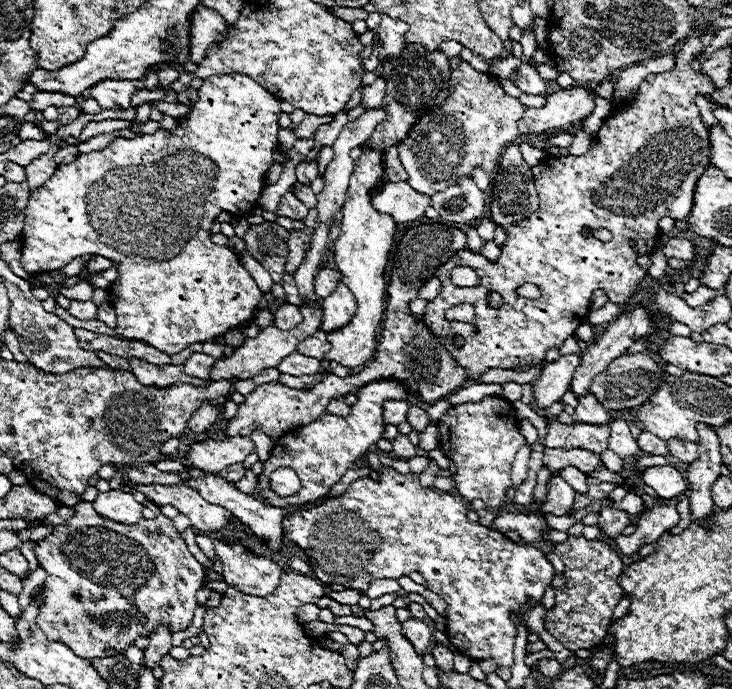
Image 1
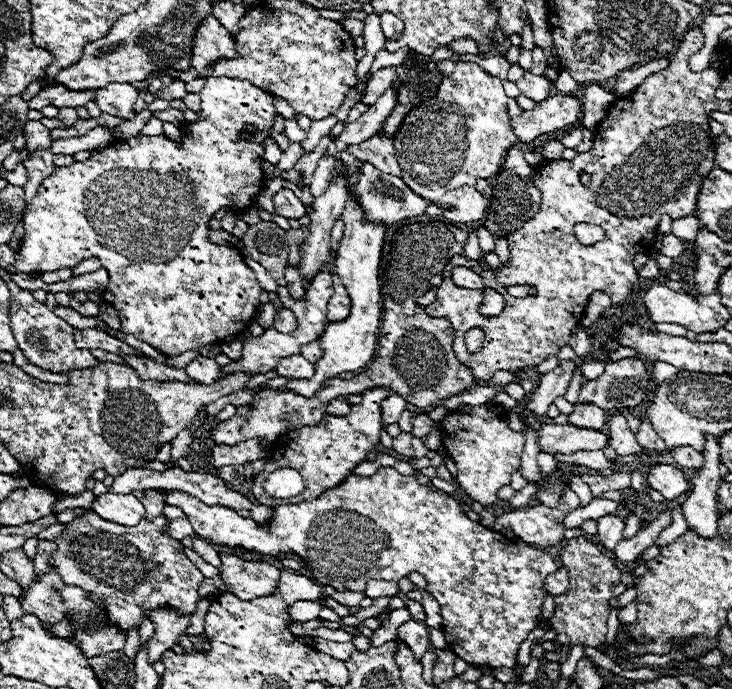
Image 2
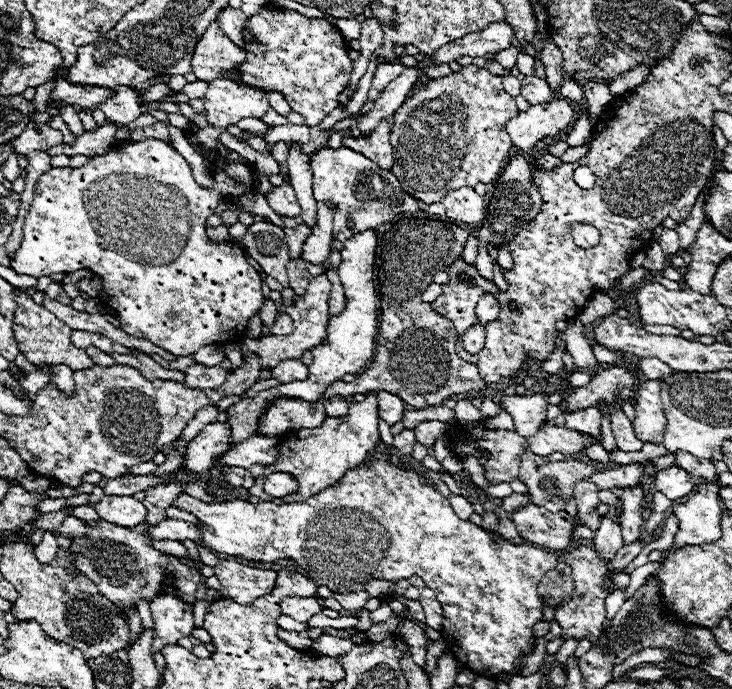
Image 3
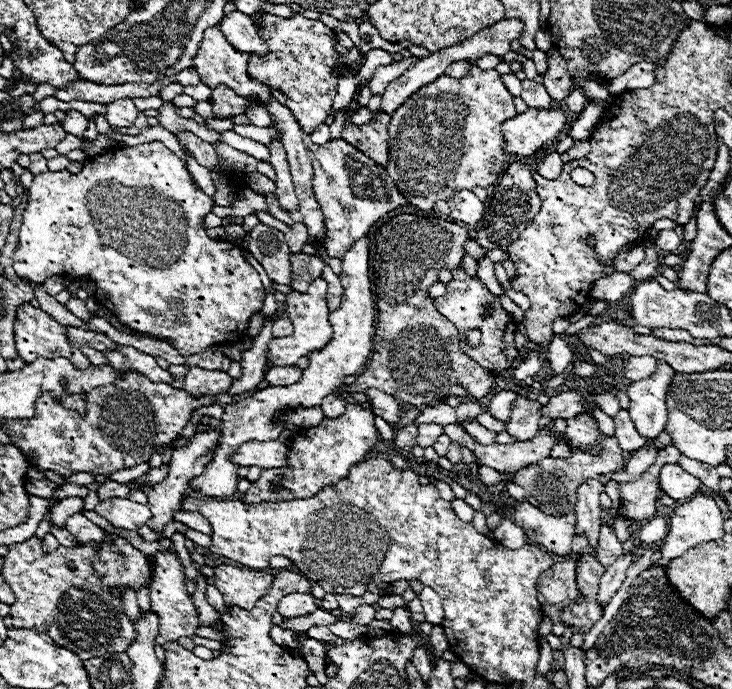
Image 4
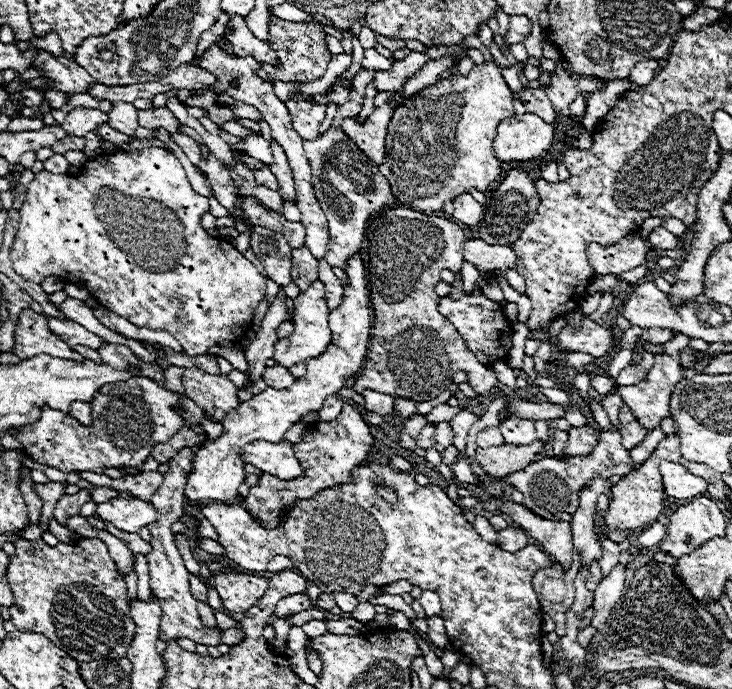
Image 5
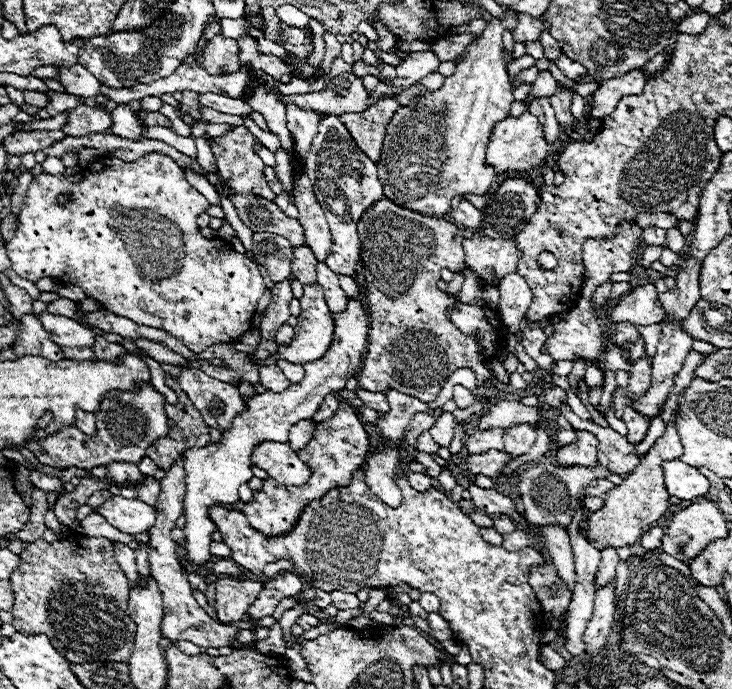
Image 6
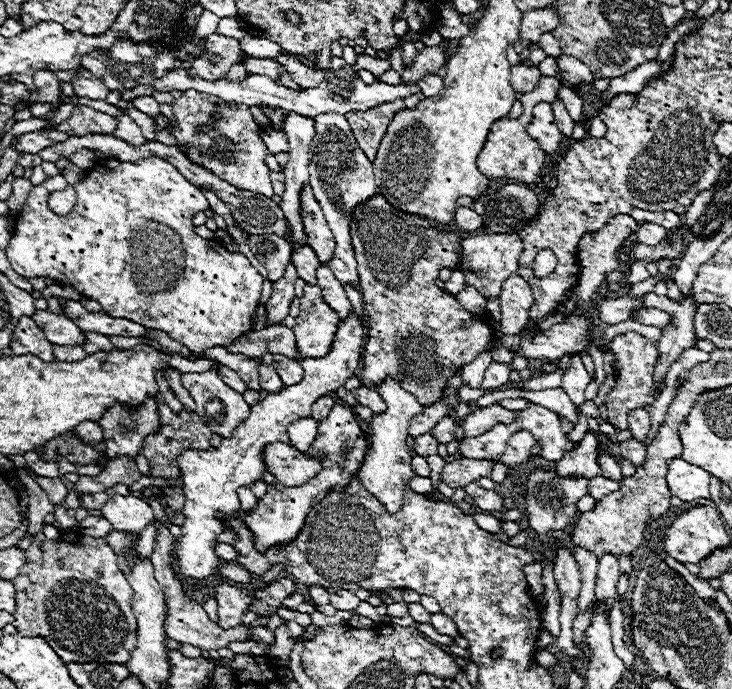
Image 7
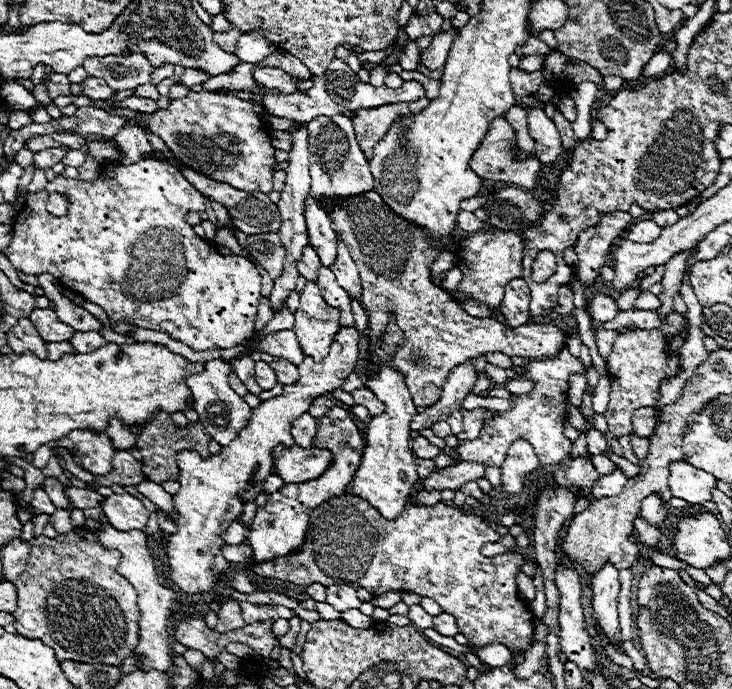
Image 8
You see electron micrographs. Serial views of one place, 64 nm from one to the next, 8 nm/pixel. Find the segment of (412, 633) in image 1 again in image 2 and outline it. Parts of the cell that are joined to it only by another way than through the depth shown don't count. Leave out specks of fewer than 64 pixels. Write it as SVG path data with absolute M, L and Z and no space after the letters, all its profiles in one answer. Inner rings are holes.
M408 620L408 622L400 624L398 626L398 638L414 652L418 662L422 660L424 652L430 648L428 628L424 622L418 622L418 620Z

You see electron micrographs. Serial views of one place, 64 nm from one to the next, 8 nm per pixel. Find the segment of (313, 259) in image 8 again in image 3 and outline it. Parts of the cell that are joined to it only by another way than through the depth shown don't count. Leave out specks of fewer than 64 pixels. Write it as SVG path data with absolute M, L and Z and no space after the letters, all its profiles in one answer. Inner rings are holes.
M302 256L300 258L294 258L294 260L288 262L290 288L294 292L298 292L298 294L304 294L308 282L312 282L312 278L316 278L322 272L324 272L324 266L322 264L310 264Z

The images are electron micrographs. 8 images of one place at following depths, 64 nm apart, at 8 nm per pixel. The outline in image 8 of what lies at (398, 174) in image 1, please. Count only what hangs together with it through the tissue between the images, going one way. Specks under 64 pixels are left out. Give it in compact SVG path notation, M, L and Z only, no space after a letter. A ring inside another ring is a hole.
M388 104L352 112L351 120L356 130L356 138L368 160L372 158L374 146L382 140L398 114L410 114L410 110L400 110L400 104Z

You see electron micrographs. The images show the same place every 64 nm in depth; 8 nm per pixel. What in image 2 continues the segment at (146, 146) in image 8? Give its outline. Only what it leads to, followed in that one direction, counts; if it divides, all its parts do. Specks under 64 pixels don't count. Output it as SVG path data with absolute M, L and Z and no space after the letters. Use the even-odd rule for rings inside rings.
M106 86L102 90L96 90L98 94L98 108L106 114L132 120L134 118L134 102L138 98L138 90L134 86Z

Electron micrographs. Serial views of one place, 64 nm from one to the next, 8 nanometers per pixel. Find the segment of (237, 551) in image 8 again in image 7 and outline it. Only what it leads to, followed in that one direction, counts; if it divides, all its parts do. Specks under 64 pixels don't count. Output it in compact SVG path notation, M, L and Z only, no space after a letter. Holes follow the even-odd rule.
M218 544L218 546L216 546L216 554L218 554L222 560L226 560L226 562L236 562L236 560L238 560L238 552L236 552L236 548L230 546L230 544Z

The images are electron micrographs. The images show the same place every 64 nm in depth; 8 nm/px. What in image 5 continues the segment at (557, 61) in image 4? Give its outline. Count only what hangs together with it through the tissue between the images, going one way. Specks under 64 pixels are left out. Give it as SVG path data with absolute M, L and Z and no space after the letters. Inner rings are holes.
M560 60L556 62L556 74L552 74L552 82L550 82L550 88L546 90L554 110L558 116L570 116L570 102L582 92L578 80L570 78L564 70L562 70L562 64Z

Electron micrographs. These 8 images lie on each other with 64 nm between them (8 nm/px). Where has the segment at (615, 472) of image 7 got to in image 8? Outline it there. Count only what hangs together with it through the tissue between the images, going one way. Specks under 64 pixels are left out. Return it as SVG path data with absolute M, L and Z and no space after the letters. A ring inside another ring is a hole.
M594 454L594 456L590 456L590 460L592 460L594 468L596 468L600 474L608 474L610 470L614 470L614 462L608 460L608 458L602 456L602 454Z

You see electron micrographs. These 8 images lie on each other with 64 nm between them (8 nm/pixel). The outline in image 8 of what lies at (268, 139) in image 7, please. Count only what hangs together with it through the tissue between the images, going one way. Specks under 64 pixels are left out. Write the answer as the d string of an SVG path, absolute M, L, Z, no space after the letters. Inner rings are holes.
M272 132L272 146L276 150L292 150L292 142L290 142L290 134L288 132Z

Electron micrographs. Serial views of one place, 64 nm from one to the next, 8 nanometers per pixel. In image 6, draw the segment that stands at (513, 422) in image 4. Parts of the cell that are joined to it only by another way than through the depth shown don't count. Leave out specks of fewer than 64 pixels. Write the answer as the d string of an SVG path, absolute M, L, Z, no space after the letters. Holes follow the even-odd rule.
M516 424L512 428L506 428L506 452L516 458L528 452L528 448L536 442L536 430L528 424Z

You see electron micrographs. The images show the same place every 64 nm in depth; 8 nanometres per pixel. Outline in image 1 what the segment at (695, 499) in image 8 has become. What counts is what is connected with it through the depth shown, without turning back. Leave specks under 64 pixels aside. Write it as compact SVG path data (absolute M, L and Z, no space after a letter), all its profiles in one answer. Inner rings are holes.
M652 466L642 472L646 486L654 488L660 498L676 498L688 490L682 474L672 466Z

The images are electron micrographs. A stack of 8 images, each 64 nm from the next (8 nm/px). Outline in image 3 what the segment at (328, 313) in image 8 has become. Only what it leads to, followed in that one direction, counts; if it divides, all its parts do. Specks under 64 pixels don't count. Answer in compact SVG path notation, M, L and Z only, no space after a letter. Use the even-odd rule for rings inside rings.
M324 274L316 276L306 294L298 296L294 290L290 288L284 288L282 290L282 304L284 304L284 310L292 316L294 320L294 332L290 336L276 336L265 335L260 340L252 340L252 338L246 338L242 344L244 344L244 354L252 354L256 352L260 356L260 362L262 362L262 368L274 368L276 364L280 364L282 360L296 360L296 358L302 358L302 354L318 344L322 344L328 336L328 294L330 294L330 282Z

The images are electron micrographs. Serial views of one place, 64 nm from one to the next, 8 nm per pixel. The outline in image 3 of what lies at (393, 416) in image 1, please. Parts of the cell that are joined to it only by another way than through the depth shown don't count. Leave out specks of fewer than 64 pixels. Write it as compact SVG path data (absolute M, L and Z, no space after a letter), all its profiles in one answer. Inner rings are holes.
M376 392L378 398L378 416L386 422L386 424L396 424L402 420L404 414L404 402L388 392Z

